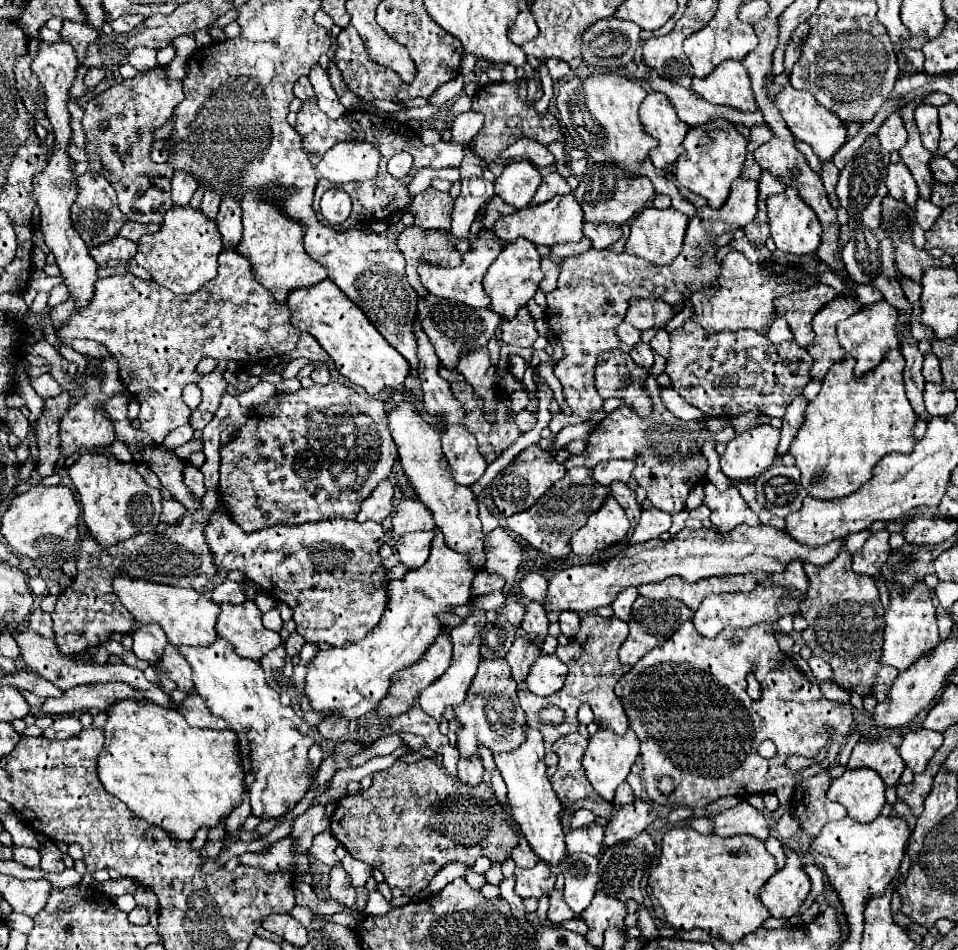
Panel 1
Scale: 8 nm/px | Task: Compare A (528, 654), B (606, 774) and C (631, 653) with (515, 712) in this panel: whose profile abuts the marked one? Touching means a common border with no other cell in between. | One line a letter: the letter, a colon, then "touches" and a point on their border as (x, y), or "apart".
A: touches (510, 670)
B: apart
C: apart

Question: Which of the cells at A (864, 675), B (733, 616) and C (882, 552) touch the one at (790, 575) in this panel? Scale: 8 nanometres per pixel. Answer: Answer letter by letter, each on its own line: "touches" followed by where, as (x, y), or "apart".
A: touches (807, 577)
B: touches (789, 587)
C: apart

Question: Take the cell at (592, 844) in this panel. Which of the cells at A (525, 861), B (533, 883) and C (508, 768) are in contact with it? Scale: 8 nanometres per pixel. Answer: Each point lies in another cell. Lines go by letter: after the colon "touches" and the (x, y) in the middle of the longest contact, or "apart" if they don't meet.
A: apart
B: apart
C: touches (564, 844)

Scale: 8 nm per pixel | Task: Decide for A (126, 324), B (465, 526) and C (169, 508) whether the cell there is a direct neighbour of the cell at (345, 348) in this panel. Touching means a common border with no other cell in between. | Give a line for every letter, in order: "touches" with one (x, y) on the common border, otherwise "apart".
A: touches (290, 317)
B: touches (401, 391)
C: apart

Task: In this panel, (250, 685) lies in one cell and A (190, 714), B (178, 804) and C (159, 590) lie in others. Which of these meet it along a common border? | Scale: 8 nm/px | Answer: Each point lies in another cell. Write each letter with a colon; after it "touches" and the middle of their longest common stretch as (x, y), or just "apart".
A: touches (212, 711)
B: touches (238, 755)
C: touches (198, 645)

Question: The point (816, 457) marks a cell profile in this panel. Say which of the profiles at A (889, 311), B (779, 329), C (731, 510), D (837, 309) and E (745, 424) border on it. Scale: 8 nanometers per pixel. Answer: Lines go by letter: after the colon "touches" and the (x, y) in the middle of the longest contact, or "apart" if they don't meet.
A: touches (873, 368)
B: apart
C: apart
D: touches (834, 366)
E: apart

